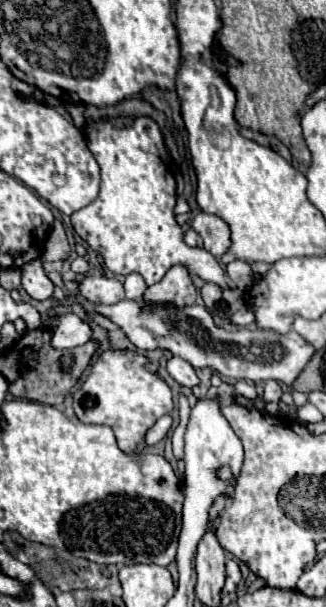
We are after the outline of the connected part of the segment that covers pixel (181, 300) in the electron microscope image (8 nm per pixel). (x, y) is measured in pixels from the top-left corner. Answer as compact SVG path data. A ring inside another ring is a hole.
M173 266L165 278L153 286L147 288L143 300L153 300L157 304L175 304L177 308L195 304L199 292L193 286L189 278L189 268L187 266Z

